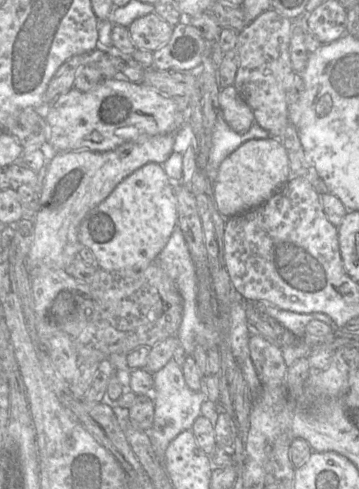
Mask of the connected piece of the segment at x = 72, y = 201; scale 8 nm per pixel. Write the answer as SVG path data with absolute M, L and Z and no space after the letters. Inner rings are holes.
M176 132L141 136L137 140L131 140L105 152L93 152L90 150L55 152L48 164L39 196L39 208L33 218L33 240L27 255L29 274L36 267L67 269L74 259L78 257L81 247L78 240L79 226L87 213L107 198L114 188L135 170L149 162L164 163L173 153L175 135Z

